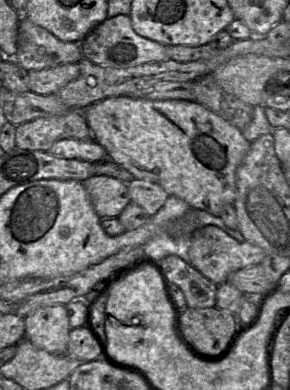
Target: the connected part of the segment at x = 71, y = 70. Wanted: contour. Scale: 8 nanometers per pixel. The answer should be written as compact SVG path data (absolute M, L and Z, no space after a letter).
M77 63L61 64L42 70L30 70L28 71L29 91L40 95L56 94L78 76Z

